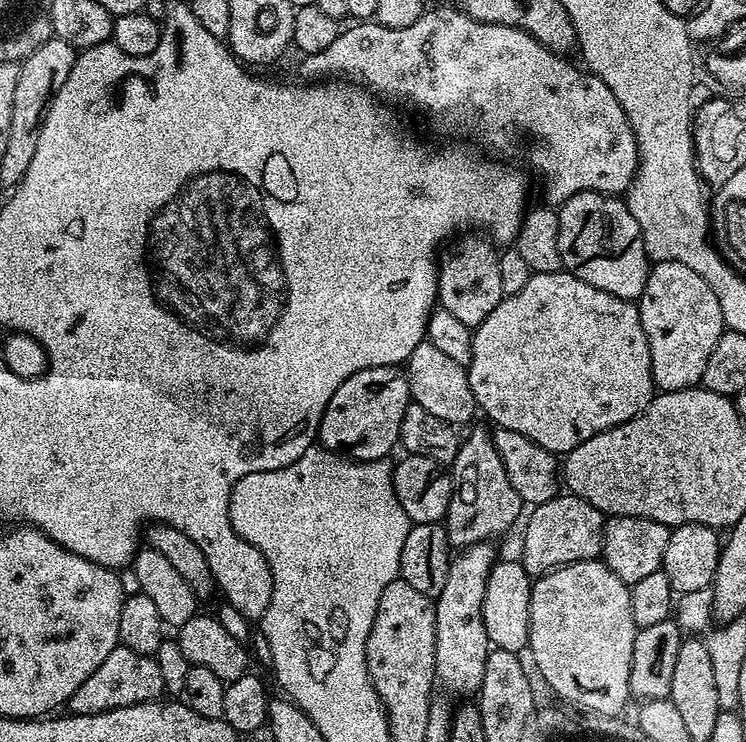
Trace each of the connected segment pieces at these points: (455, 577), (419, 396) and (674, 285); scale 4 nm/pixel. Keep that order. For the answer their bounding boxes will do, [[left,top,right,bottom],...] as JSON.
[[434,542,498,698],[406,343,478,426],[638,260,726,392]]

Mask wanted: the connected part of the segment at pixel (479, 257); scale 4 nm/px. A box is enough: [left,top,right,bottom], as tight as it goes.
[436,234,506,330]

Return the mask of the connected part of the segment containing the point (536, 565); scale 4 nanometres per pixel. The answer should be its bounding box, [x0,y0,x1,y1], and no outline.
[518,494,606,576]

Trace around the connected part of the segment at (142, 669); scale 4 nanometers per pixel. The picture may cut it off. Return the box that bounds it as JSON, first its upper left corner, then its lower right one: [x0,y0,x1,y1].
[66,646,165,716]

